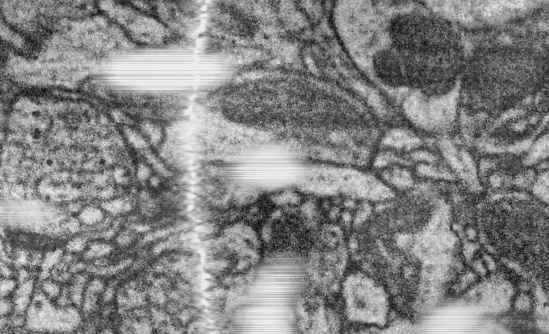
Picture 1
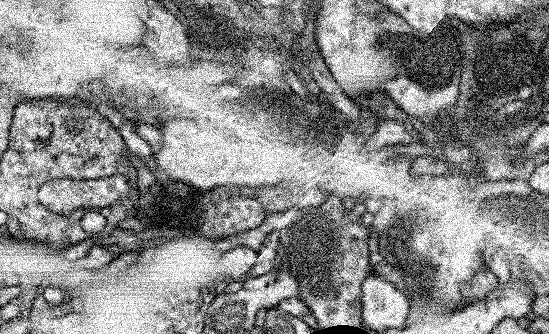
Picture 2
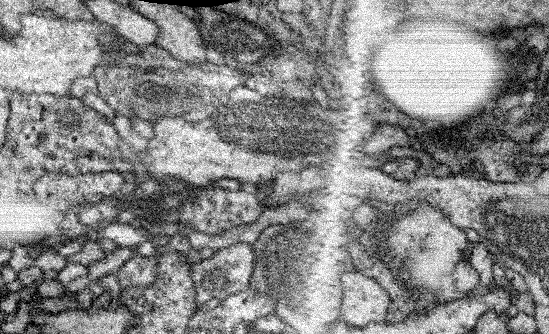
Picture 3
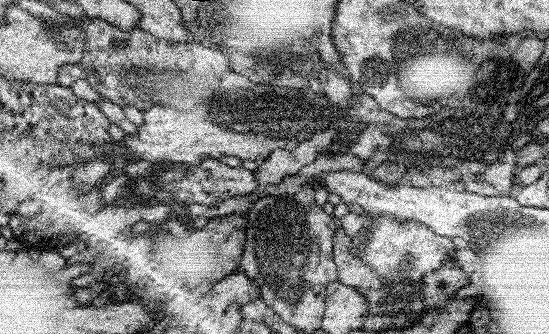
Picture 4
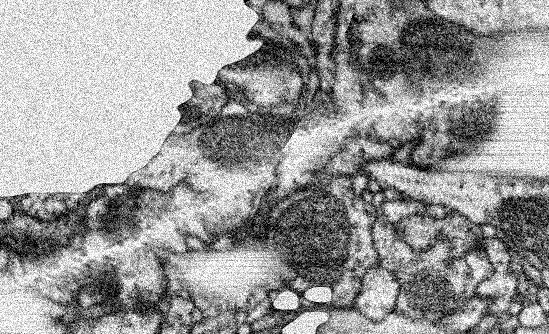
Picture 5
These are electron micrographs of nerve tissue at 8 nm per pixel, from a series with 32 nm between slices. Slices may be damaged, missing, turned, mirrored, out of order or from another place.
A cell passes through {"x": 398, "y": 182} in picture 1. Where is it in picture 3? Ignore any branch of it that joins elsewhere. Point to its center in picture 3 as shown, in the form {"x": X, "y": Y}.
{"x": 403, "y": 170}

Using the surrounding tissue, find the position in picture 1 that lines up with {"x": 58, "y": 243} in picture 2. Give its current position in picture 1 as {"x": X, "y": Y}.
{"x": 57, "y": 236}

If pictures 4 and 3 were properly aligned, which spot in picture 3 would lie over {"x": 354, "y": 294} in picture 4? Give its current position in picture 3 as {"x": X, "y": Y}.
{"x": 373, "y": 287}

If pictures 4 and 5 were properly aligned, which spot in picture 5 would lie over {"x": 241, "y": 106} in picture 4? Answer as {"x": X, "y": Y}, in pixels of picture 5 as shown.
{"x": 236, "y": 134}

